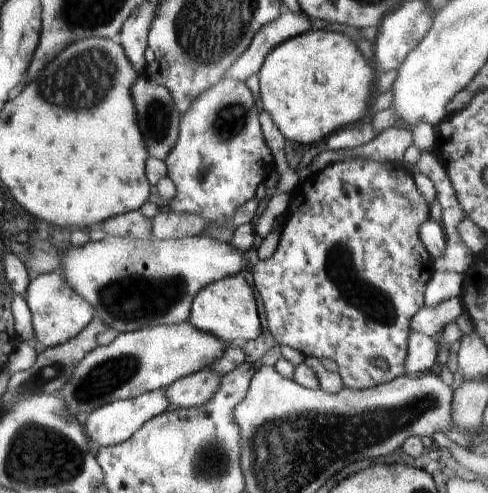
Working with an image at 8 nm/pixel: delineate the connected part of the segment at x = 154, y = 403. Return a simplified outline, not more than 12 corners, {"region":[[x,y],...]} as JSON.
{"region":[[166,390],[112,400],[86,421],[99,448],[128,440],[166,411]]}

